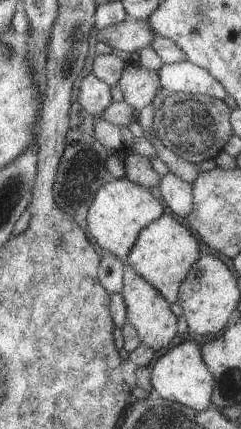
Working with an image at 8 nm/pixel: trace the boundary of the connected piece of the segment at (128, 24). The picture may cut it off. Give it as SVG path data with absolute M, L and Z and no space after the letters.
M128 19L95 32L97 39L119 51L137 52L151 46L156 33L146 20Z

